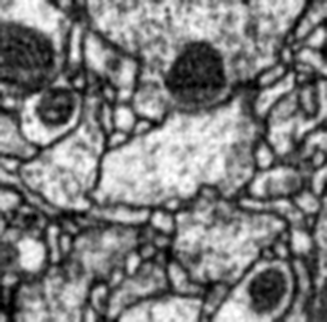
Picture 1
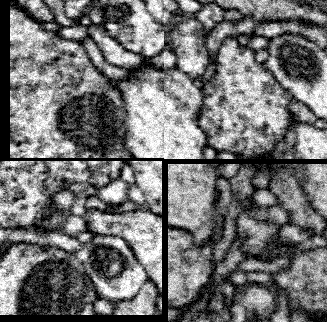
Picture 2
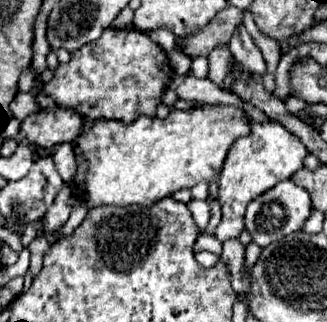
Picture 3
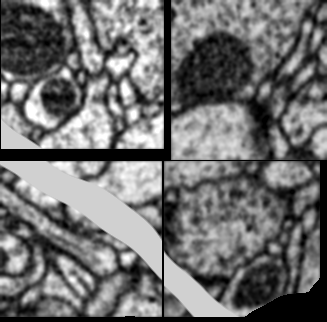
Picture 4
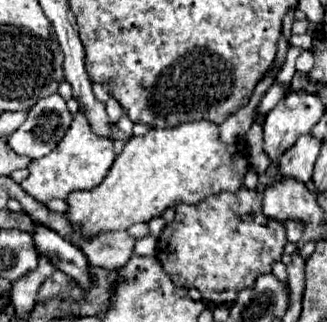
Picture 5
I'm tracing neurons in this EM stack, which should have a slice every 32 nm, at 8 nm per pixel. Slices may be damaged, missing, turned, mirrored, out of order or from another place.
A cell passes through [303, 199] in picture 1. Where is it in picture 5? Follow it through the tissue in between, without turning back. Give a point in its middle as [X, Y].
[295, 229]

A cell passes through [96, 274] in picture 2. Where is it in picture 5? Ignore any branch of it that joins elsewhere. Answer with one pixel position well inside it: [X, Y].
[47, 122]

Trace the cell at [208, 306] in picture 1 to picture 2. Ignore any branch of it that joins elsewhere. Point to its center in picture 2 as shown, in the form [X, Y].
[301, 113]

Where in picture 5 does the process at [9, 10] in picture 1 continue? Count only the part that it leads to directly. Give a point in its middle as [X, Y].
[11, 54]

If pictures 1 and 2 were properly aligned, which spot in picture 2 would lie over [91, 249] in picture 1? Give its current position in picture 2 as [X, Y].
[253, 239]

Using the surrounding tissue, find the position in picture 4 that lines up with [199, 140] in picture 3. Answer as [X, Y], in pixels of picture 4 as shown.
[137, 168]

